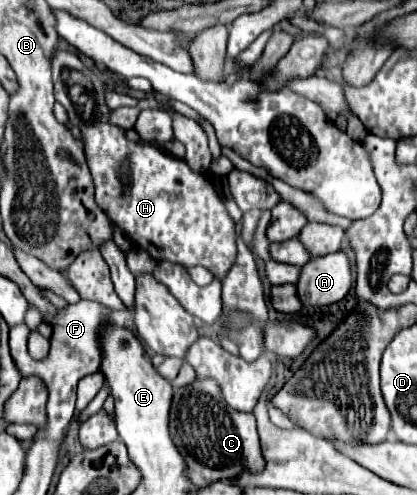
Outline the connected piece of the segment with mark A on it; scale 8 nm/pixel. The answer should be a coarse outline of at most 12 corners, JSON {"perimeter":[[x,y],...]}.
{"perimeter":[[349,257],[311,259],[297,289],[303,305],[333,305],[351,291]]}

